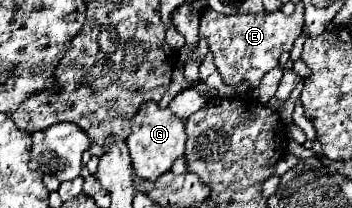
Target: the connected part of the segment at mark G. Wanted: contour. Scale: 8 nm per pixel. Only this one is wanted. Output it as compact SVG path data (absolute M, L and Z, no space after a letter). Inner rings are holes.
M149 101L145 103L135 119L133 119L133 129L131 135L127 137L127 145L131 151L131 159L133 159L133 167L137 177L147 179L147 181L157 181L159 175L167 173L171 169L171 165L175 163L175 159L183 157L185 153L185 127L183 121L179 117L175 117L171 113L171 109L159 109L157 103Z

